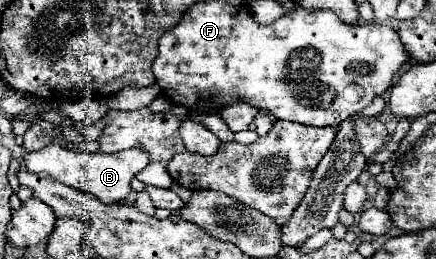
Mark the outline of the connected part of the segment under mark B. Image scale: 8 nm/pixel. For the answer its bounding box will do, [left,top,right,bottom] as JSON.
[23,143,151,203]

